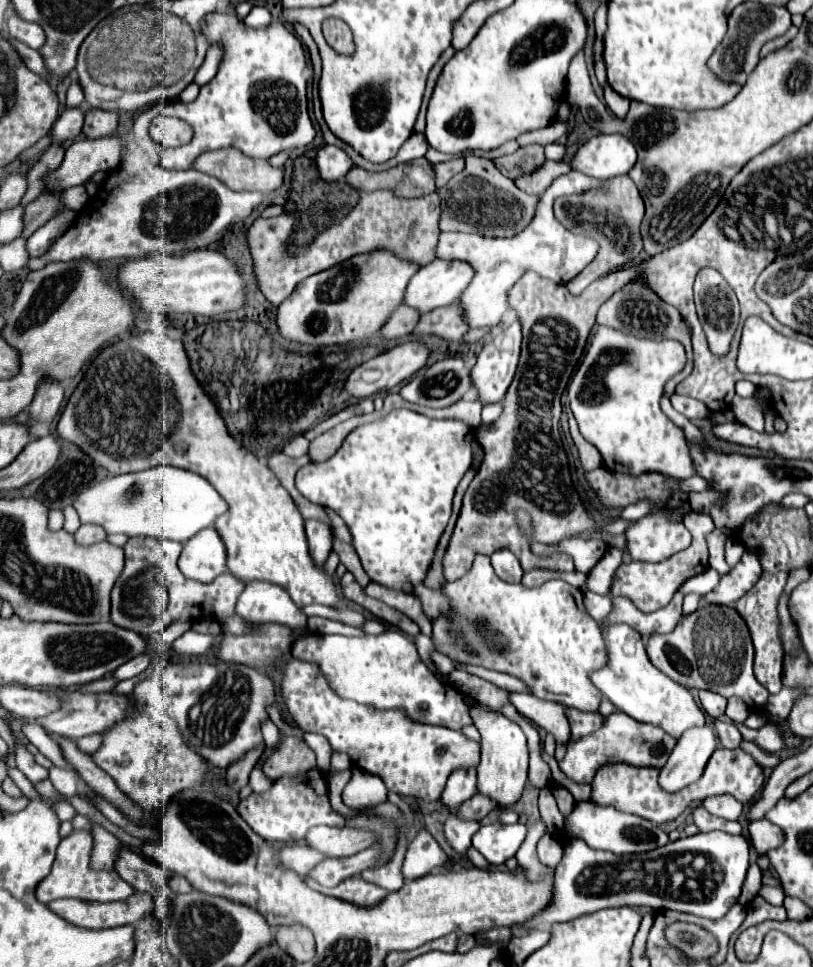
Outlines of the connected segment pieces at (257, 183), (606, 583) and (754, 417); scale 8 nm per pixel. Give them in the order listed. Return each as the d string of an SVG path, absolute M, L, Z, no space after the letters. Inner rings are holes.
M218 149L200 155L194 169L214 175L232 191L272 193L284 183L284 167L272 167L268 159L252 159L238 149Z
M608 549L606 555L596 563L596 569L590 571L588 581L586 581L586 589L606 595L610 597L610 587L614 581L614 573L622 563L622 555L618 549Z
M758 391L758 395L754 399L740 399L740 397L736 397L730 407L732 407L732 413L734 413L736 421L744 423L746 427L750 427L754 431L764 432L764 415L756 407L758 399L766 401L766 395L762 391Z

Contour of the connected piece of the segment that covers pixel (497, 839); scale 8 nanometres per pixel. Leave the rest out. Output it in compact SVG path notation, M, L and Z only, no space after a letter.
M482 825L472 837L472 847L478 849L492 865L502 865L516 855L518 847L526 839L526 825Z

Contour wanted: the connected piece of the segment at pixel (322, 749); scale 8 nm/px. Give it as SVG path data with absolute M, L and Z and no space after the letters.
M304 733L304 741L314 749L316 753L316 761L320 769L330 769L330 757L332 757L332 747L328 743L328 739L324 735L316 735L316 733Z

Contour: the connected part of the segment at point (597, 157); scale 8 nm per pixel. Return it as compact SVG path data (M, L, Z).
M596 135L582 145L572 159L572 167L590 177L626 175L636 163L634 145L622 135Z

